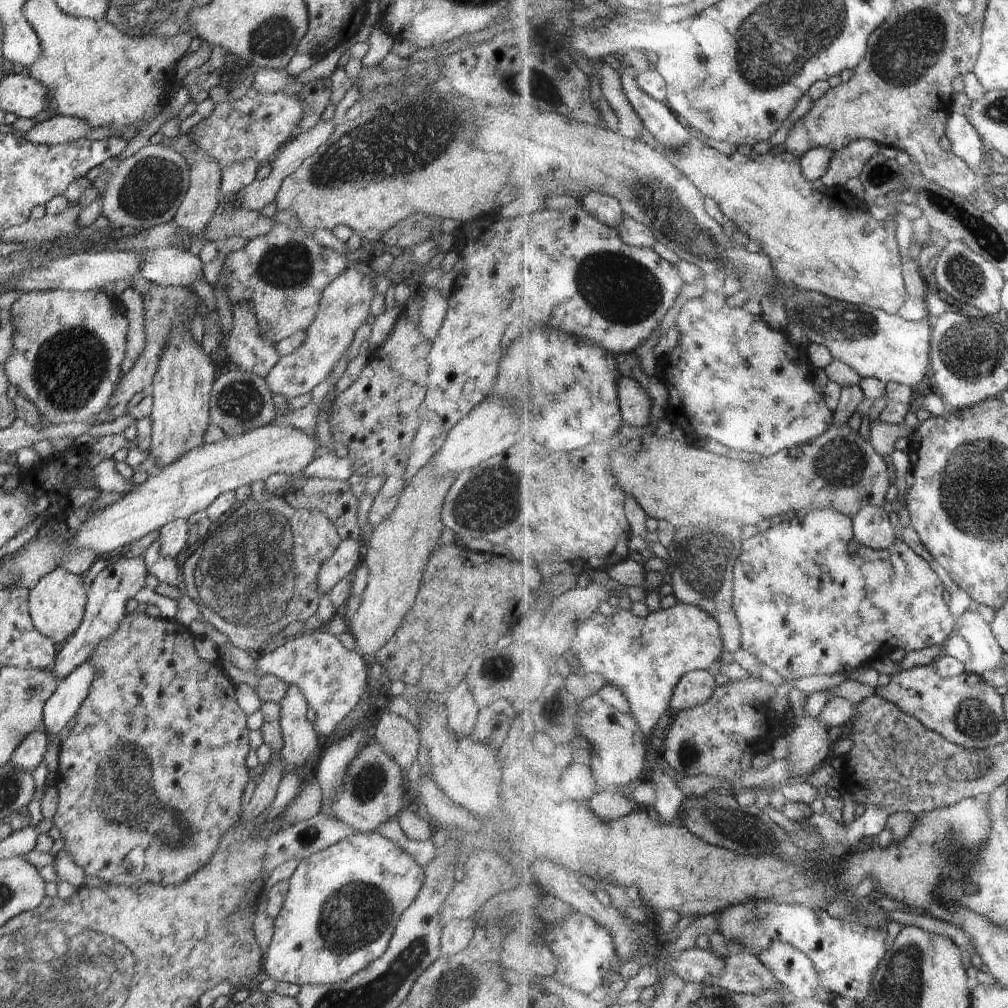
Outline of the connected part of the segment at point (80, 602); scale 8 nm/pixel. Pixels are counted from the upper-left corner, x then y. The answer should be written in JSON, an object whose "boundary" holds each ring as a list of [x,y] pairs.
{"boundary":[[[64,567],[50,571],[34,588],[29,589],[28,606],[33,625],[54,644],[68,640],[78,630],[86,603],[87,591],[84,589],[83,575],[74,574]]]}

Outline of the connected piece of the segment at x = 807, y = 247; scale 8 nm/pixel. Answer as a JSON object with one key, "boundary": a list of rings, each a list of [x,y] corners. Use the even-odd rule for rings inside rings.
{"boundary":[[[647,128],[644,129],[643,136],[652,146],[670,155],[676,166],[697,183],[705,196],[712,198],[720,206],[738,230],[761,245],[760,253],[770,257],[775,278],[784,287],[816,290],[838,300],[870,305],[893,315],[899,315],[905,308],[909,294],[905,281],[904,257],[900,255],[895,224],[876,220],[868,208],[854,207],[854,204],[866,205],[867,202],[858,200],[846,187],[828,187],[824,180],[810,180],[803,173],[802,159],[798,155],[788,150],[780,154],[764,150],[751,155],[741,155],[739,151],[728,155],[709,146],[708,141],[696,132],[691,134],[683,147],[666,152]]]}

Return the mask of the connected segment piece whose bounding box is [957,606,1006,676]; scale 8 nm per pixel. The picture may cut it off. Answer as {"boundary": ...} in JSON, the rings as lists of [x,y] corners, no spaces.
{"boundary":[[[976,606],[957,619],[957,630],[964,635],[973,650],[972,658],[966,665],[967,671],[982,676],[988,670],[1000,668],[1004,663],[1005,650],[995,637],[993,625],[988,623]]]}

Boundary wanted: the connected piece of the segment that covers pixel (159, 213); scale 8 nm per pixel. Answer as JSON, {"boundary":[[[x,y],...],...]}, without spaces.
{"boundary":[[[147,144],[134,155],[115,163],[113,175],[106,185],[104,193],[104,210],[102,215],[108,218],[111,228],[147,229],[173,220],[182,204],[186,191],[190,188],[189,166],[184,157],[172,146],[164,144]]]}

